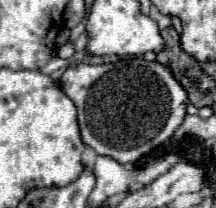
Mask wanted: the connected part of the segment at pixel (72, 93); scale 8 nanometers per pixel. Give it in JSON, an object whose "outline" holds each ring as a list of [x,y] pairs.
{"outline":[[[142,56],[100,66],[78,64],[62,74],[60,86],[78,108],[84,144],[120,164],[136,164],[170,142],[186,116],[188,96],[180,82],[166,66],[146,62]]]}

